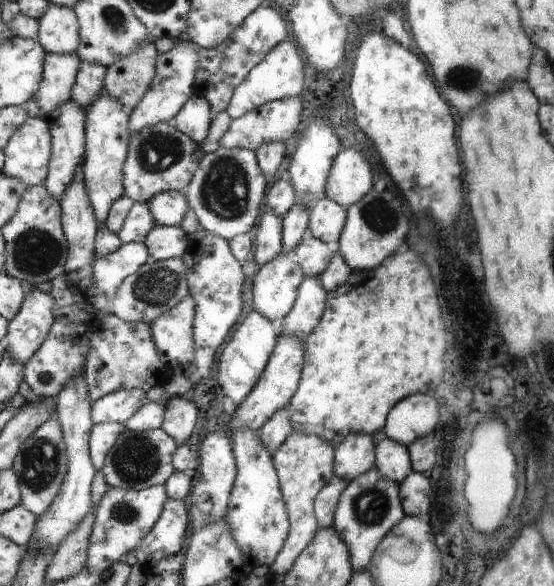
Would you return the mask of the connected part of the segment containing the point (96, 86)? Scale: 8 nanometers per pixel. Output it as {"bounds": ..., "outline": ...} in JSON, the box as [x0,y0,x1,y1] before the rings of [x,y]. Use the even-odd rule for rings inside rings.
{"bounds":[73,61,108,110],"outline":[[[84,61],[73,91],[74,101],[78,101],[84,109],[88,110],[88,107],[104,93],[107,73],[108,67],[100,63]]]}

